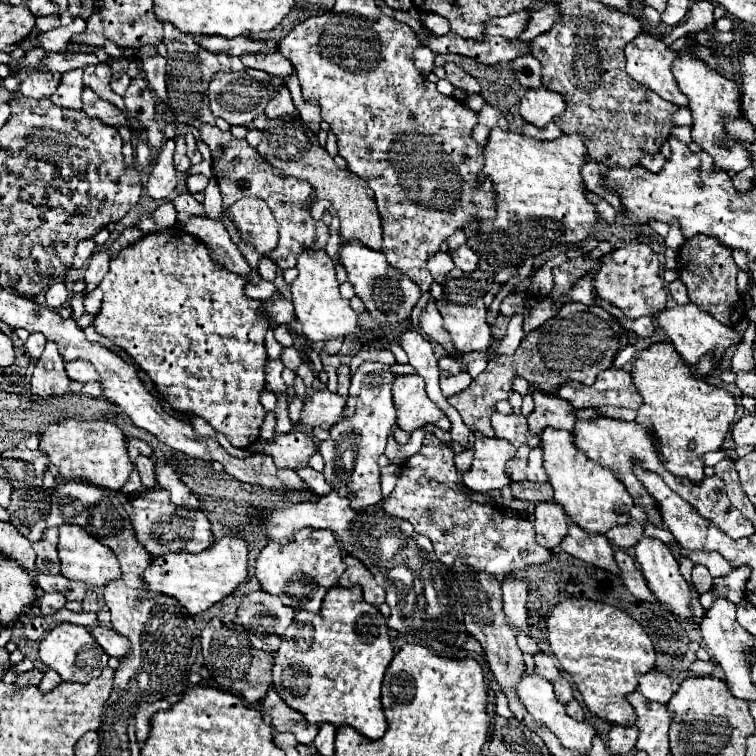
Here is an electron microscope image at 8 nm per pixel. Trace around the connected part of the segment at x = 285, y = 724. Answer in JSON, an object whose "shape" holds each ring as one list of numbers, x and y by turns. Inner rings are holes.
{"shape":[[274,688,268,690,262,708,270,716,270,724,276,732,290,732,296,736,300,744,312,744,314,736,318,734,318,726,306,724,306,720,302,720,298,712,286,708,286,704,282,704,282,698,274,692]]}

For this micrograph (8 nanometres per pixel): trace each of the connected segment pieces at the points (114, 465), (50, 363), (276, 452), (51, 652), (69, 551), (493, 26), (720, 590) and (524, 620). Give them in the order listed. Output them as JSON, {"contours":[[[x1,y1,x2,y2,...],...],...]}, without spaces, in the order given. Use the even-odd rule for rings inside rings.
{"contours":[[[70,418,56,422,40,436,40,450,48,454,54,466,58,466,64,480,82,480,104,490,120,490,134,470,126,452,126,436,118,426,106,420,80,422]],[[48,341,40,362,30,380,30,392,38,396,64,396,70,392,70,378,66,376,64,362,57,345]],[[304,432,276,434,270,440,258,440,254,452,270,456,278,468,300,470,308,464,310,456,316,452,314,440]],[[62,622,46,634,46,638,40,642,38,658,48,668,56,670,64,682,82,682,82,684,98,678,108,662,106,652,102,652,98,644,94,644,94,638,90,636,90,632,84,626,76,626,70,622]],[[60,526,58,558,62,564,62,576,66,576,68,580,84,582,88,586,96,586,96,588,106,586,110,580,116,580,116,576,120,574,120,564,116,560,114,552,110,552,110,548,100,544,96,538,92,538,88,532,84,532,80,526]],[[516,12,514,16,506,18,494,18,486,22,486,36,502,36,508,40,514,40,518,32,522,32,522,24,526,24,526,12]],[[741,566,725,577,714,578,713,588,719,596,726,597,734,604,738,604,746,594,745,583,750,576,750,568]],[[504,578,502,580,502,602,504,602,504,614,508,618,508,624,512,624,520,632,530,632,528,628,528,610,526,610,526,594,528,584,526,580,518,578]]]}

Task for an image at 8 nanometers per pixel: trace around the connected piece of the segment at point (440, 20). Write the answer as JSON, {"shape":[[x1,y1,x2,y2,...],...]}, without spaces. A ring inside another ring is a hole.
{"shape":[[432,12,424,13,422,24,435,35,442,36,450,31,448,20]]}

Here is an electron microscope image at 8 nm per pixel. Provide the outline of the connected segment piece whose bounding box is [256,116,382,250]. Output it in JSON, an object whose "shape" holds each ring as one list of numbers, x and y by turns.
{"shape":[[282,116,268,120,268,126,262,134,262,140,256,148,262,158,266,158,272,166,280,168,280,172,296,178,304,178,312,184,314,196,318,200,326,198,334,204,334,210,340,218,340,238,360,240,364,246,372,250,380,250,382,244,382,226,376,210,376,202,372,190,364,184,364,180,352,174,348,168,338,168,334,158,318,144,316,134,300,120,300,116]]}

